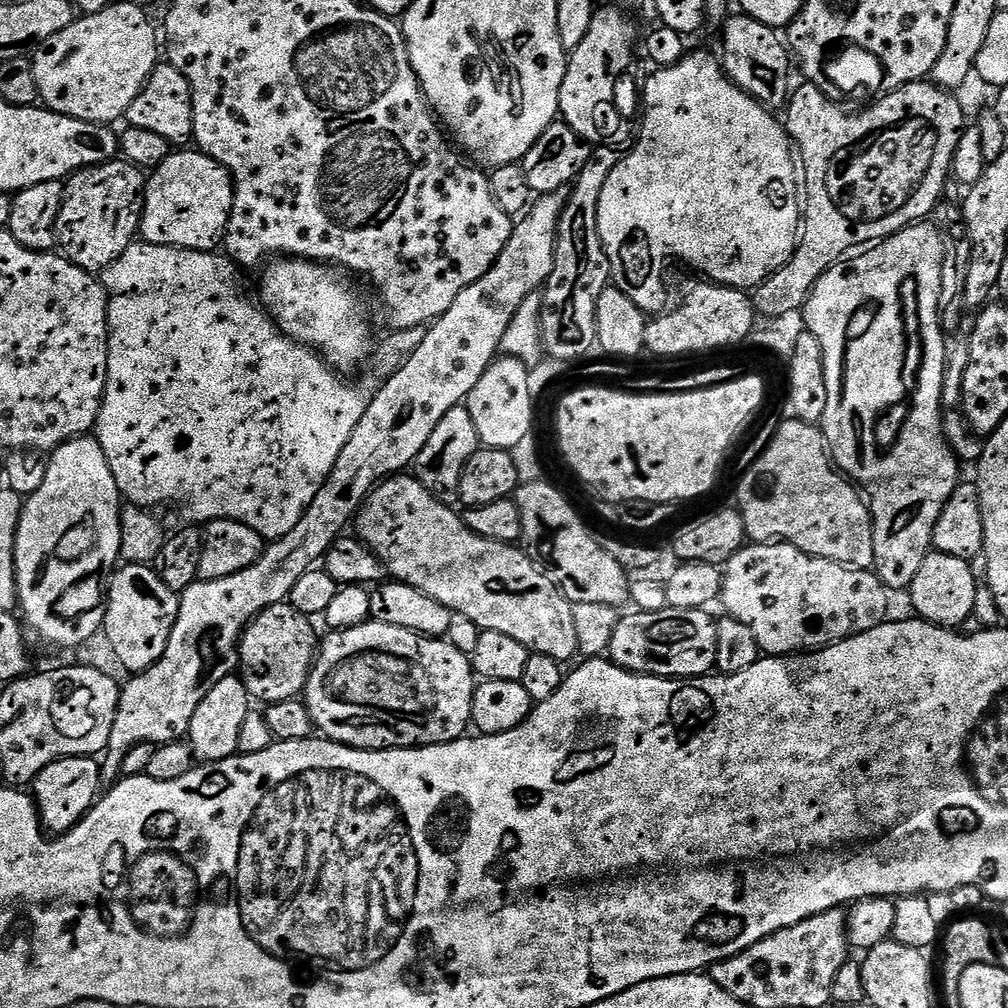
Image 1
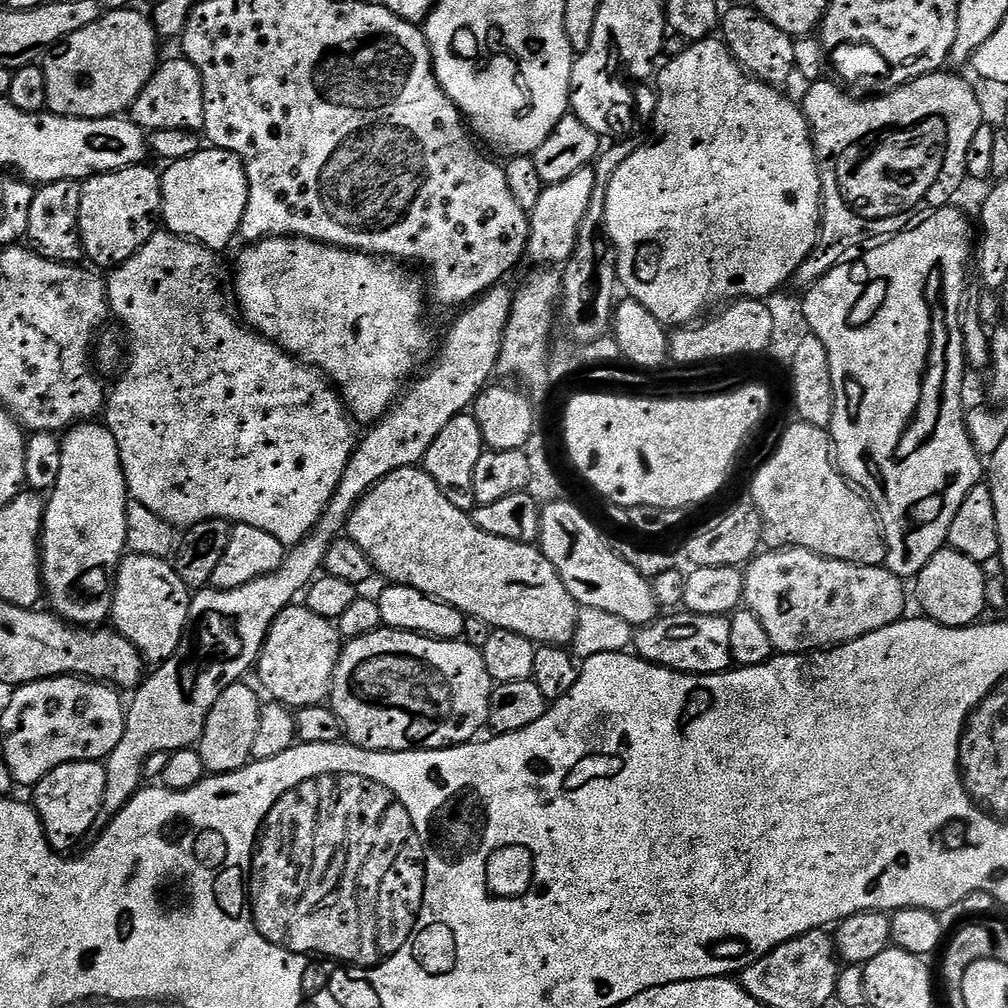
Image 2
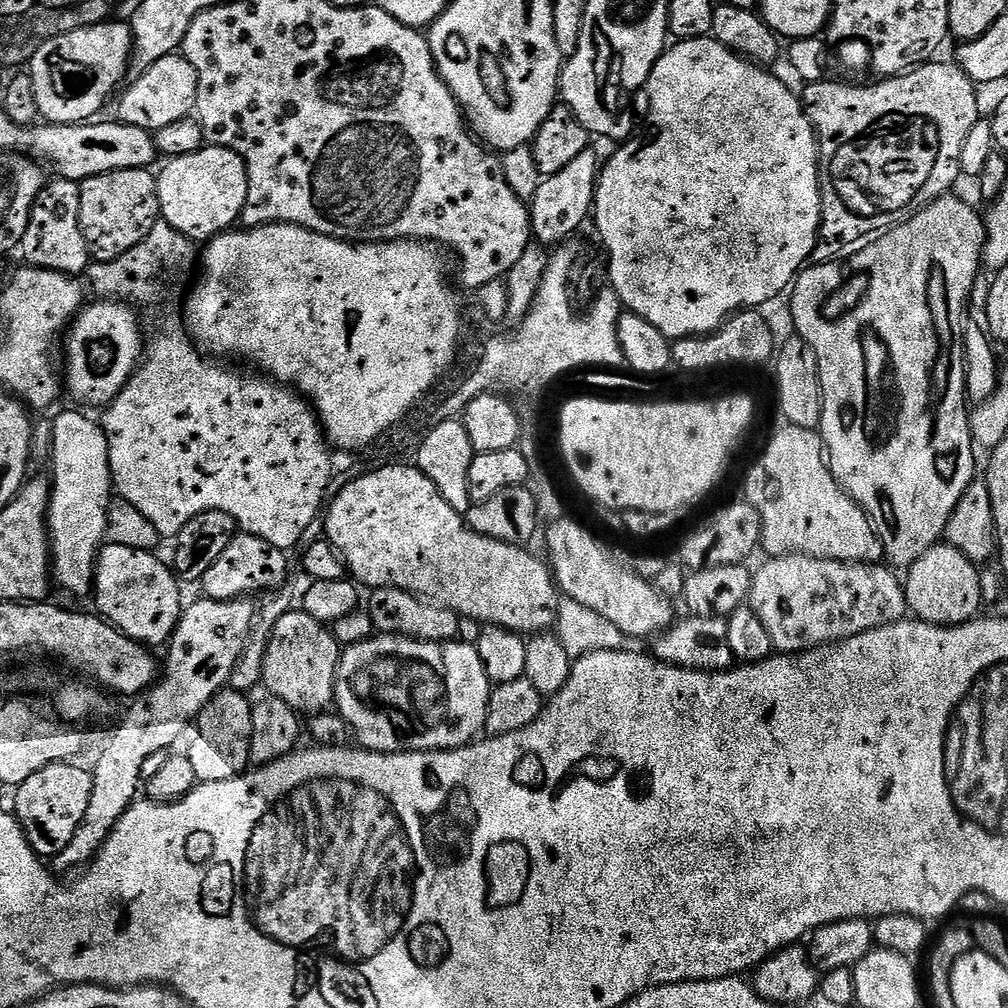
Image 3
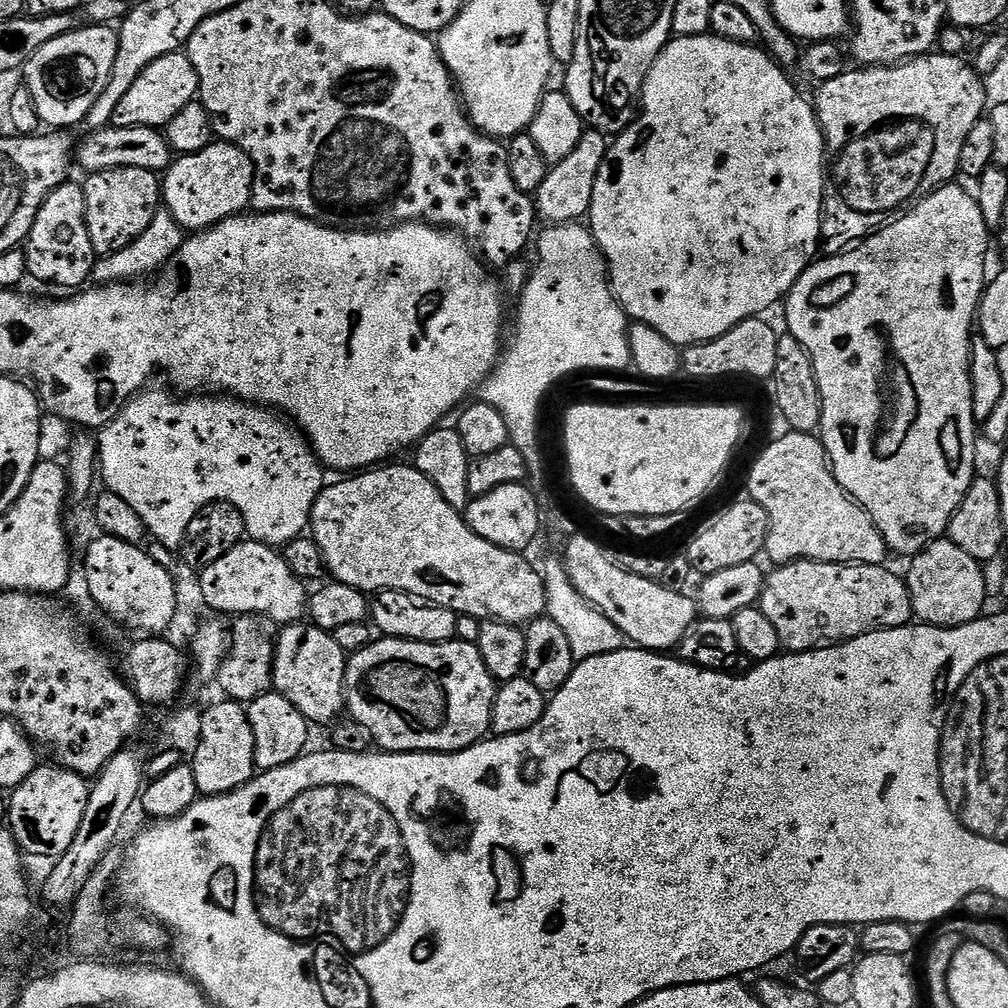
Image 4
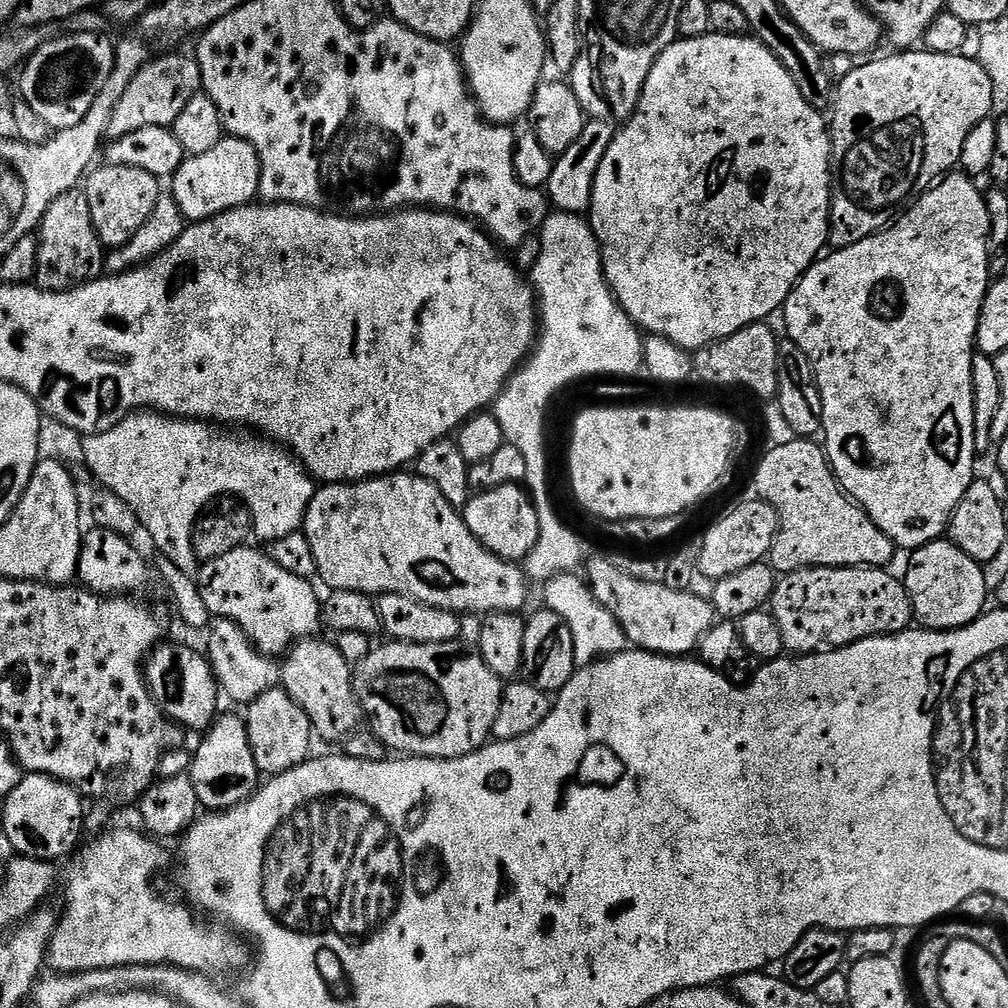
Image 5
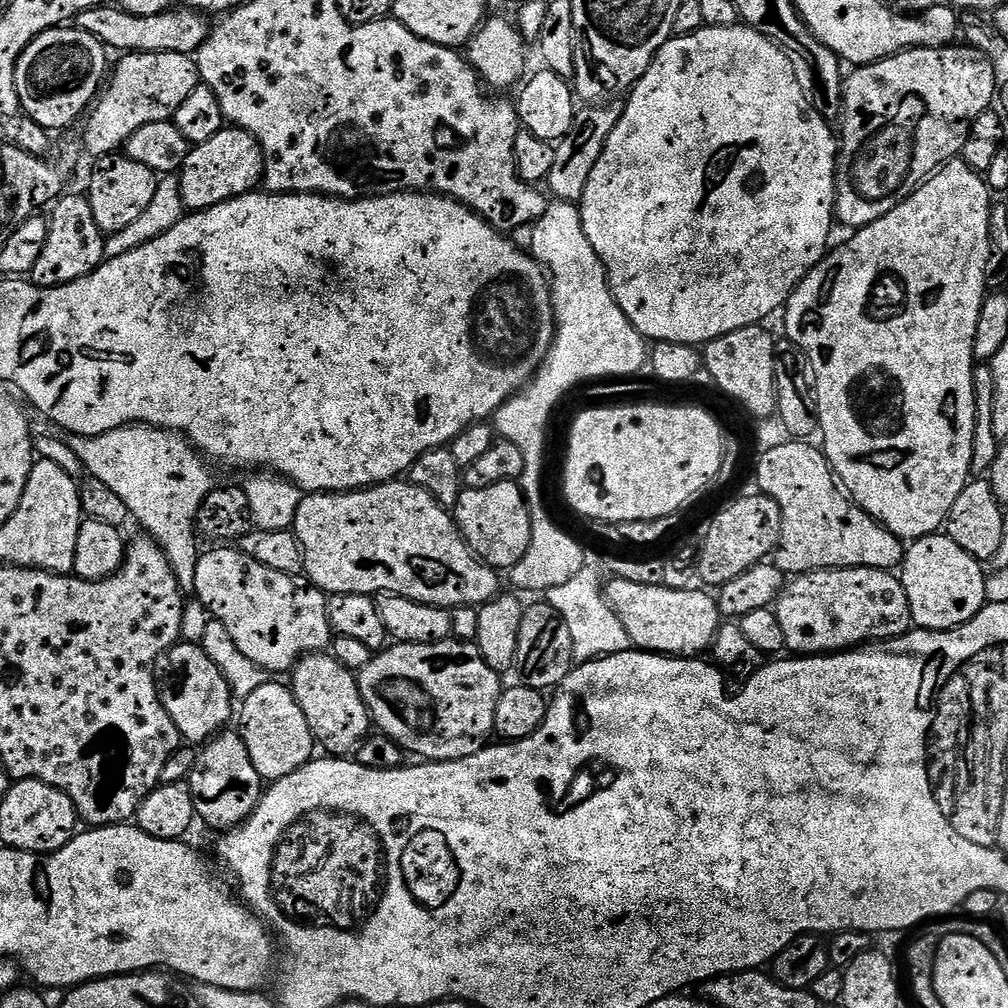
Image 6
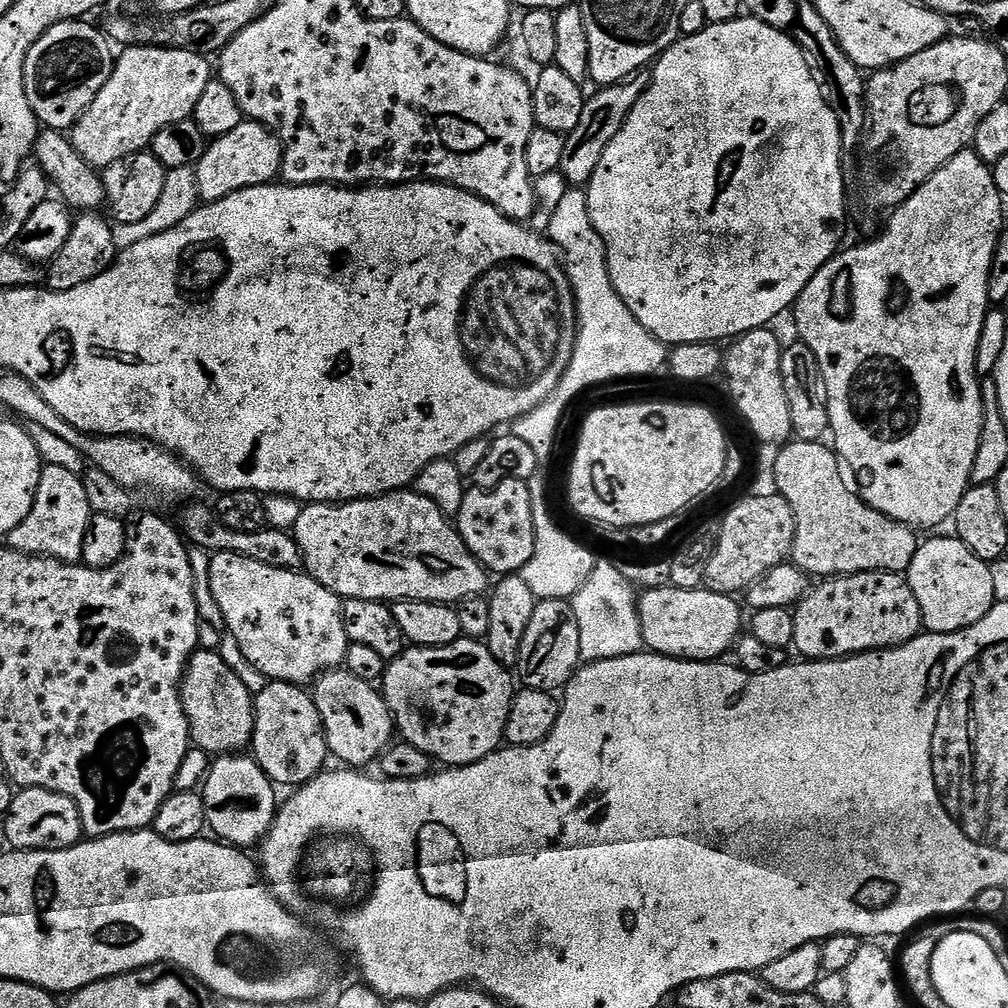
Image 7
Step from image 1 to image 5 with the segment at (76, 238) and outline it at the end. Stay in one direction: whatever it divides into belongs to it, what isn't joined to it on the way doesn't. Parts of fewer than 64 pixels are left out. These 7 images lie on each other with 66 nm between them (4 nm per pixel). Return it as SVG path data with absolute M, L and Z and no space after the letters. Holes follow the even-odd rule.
M105 163L103 167L93 167L87 173L82 191L88 195L90 218L94 218L96 237L105 249L111 250L121 248L130 238L134 238L134 234L138 234L138 230L142 230L142 226L146 226L162 195L162 180L150 174L150 170L142 170L138 166Z

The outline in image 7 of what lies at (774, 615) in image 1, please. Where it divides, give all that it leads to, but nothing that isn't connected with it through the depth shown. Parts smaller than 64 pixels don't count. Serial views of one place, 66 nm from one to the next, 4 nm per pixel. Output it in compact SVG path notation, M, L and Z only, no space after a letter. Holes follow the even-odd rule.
M863 572L862 574L854 574L853 576L837 576L835 578L824 578L819 581L820 584L816 589L805 591L798 604L795 605L792 612L793 622L793 638L792 648L800 651L805 661L813 660L843 660L846 656L860 656L863 652L881 652L884 648L897 648L906 642L910 642L918 635L921 635L924 628L924 619L920 613L918 600L914 598L914 594L910 590L907 579L898 572Z

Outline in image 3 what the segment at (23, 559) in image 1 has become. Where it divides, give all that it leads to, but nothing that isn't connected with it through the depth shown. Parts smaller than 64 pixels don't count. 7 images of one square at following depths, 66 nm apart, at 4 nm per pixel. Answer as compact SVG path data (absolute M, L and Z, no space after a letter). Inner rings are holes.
M64 412L60 417L52 422L52 439L50 459L52 458L52 476L50 487L52 490L52 499L48 501L48 535L50 537L50 564L54 569L54 580L61 584L64 588L88 588L91 589L94 584L96 574L96 558L100 554L100 549L105 543L108 535L108 508L114 499L114 485L112 482L112 471L110 470L110 462L108 461L108 439L104 433L103 427L99 423L96 424L88 416L83 416L80 412Z

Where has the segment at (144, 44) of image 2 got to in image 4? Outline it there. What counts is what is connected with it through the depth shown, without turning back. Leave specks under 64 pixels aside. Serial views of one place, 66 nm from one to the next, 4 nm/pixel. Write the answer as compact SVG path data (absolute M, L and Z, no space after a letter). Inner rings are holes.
M81 26L75 32L67 32L42 46L31 56L26 65L28 80L26 86L34 98L34 106L38 106L41 121L52 130L68 130L71 124L83 125L88 119L94 102L98 102L98 94L106 90L106 82L110 82L114 70L114 60L118 58L120 37L112 26Z

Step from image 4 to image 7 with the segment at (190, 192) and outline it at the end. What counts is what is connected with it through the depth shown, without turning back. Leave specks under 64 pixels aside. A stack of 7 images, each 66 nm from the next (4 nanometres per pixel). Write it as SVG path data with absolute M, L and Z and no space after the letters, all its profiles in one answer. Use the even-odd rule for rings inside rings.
M241 122L230 134L215 137L199 153L194 164L196 195L201 201L221 200L243 188L271 184L279 175L280 148L276 138L262 124Z

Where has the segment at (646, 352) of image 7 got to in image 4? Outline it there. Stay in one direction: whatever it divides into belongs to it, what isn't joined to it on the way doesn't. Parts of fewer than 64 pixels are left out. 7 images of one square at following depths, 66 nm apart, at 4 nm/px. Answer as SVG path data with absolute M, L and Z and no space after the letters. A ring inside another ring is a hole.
M580 222L552 224L538 235L536 266L524 286L516 316L514 334L501 351L494 371L479 387L475 397L493 406L506 419L509 443L520 451L526 460L528 472L538 474L539 458L534 452L534 408L544 388L562 374L584 373L587 366L620 366L631 364L628 330L630 320L627 312L615 298L607 276L600 275L603 252L597 246L591 229Z

